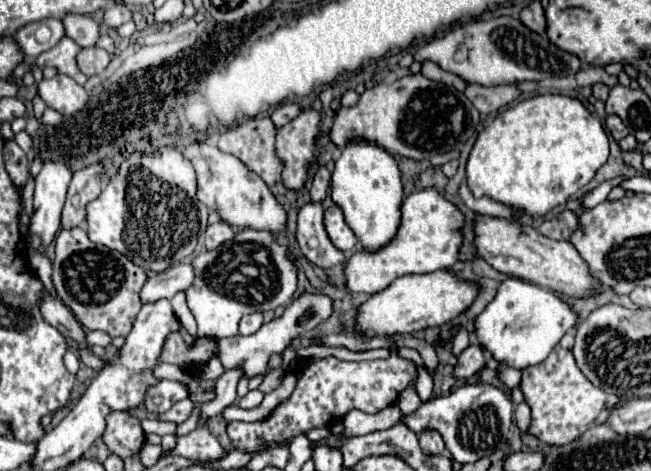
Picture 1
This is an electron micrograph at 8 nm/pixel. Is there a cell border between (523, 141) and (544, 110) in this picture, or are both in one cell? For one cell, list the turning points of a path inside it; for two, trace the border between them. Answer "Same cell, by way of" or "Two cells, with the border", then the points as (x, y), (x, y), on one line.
Same cell, by way of (524, 120)

